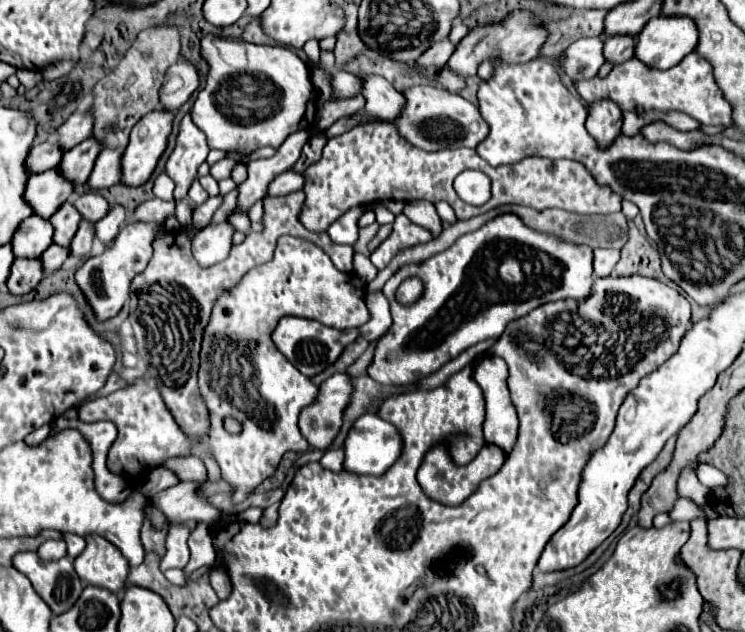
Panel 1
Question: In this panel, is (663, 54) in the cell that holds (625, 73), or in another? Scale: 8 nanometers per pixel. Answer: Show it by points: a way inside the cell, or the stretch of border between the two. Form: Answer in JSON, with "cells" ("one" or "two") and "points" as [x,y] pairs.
{"cells":"two","points":[[634,57],[648,68],[666,71],[679,64],[682,58],[685,58],[690,52],[694,51]]}

